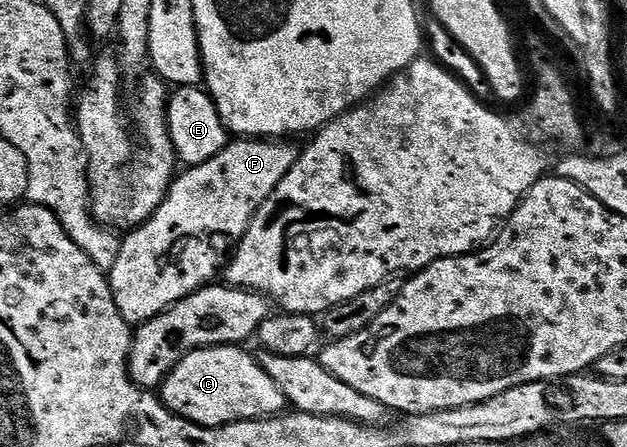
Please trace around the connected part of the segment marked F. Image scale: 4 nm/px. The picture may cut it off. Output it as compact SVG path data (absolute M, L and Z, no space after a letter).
M235 138L228 142L225 150L221 150L221 154L209 158L209 162L188 167L186 170L180 171L178 175L172 179L171 188L168 190L167 196L161 202L158 210L143 223L142 228L128 231L126 235L122 237L123 245L121 246L121 254L117 254L117 262L113 262L113 270L109 273L111 293L117 302L117 310L121 310L121 318L125 318L127 324L138 326L147 320L153 319L154 316L161 315L162 312L166 312L167 309L172 308L177 302L184 300L189 294L193 294L201 288L208 287L208 285L214 281L211 279L213 279L218 272L220 275L221 269L229 259L229 253L238 245L239 239L247 233L247 227L251 224L251 219L255 217L259 207L266 202L269 194L273 194L273 190L279 185L281 178L285 178L285 174L289 174L289 170L297 162L300 149L298 147L294 148L291 144L294 143Z

